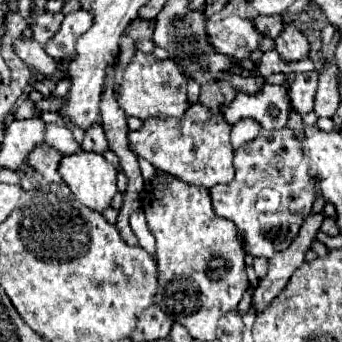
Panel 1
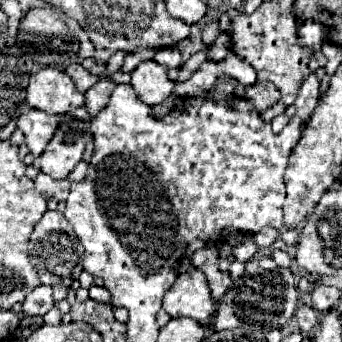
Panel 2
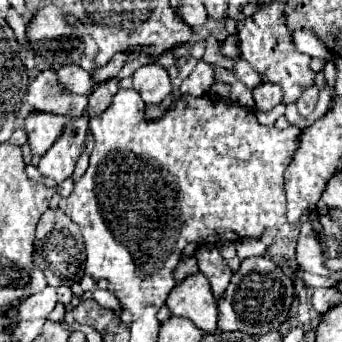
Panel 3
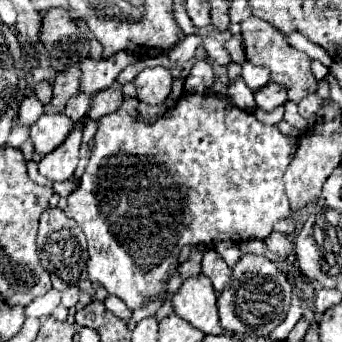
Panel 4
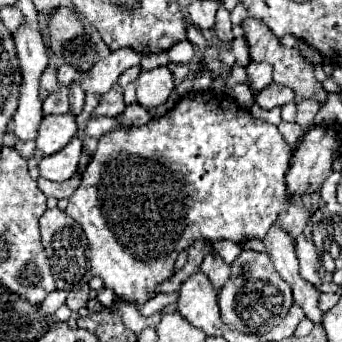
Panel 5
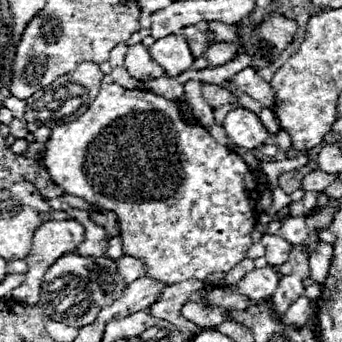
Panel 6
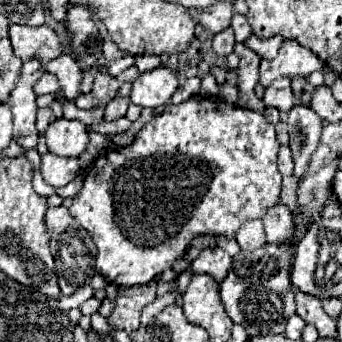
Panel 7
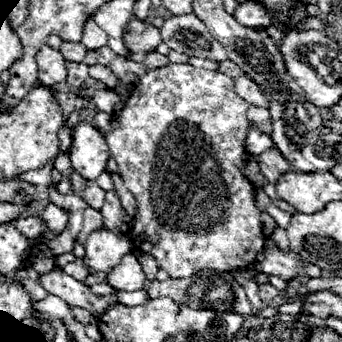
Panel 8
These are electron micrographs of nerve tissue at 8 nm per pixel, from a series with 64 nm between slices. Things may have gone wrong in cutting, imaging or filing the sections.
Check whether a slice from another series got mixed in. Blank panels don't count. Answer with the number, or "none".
1

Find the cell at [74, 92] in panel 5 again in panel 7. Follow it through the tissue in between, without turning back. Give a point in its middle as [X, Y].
[70, 75]

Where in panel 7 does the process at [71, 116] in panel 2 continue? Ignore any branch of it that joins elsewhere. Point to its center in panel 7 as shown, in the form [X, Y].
[57, 171]

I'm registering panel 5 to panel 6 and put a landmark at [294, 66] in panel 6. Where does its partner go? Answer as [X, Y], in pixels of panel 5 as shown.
[109, 22]

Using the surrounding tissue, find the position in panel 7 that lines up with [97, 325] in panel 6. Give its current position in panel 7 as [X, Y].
[295, 288]

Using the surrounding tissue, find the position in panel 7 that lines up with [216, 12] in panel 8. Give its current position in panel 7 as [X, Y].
[335, 151]

